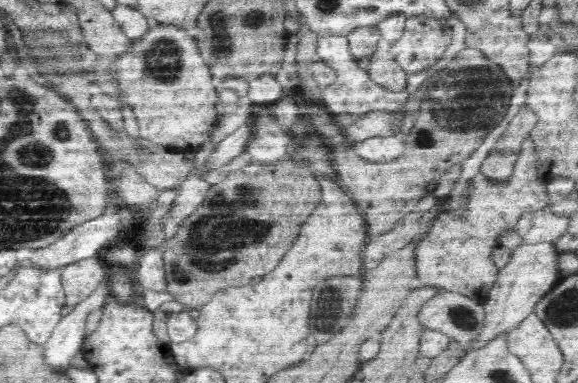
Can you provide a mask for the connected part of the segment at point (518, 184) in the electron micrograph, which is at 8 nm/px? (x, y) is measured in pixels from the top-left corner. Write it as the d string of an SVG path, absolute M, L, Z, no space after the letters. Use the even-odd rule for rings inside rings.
M531 139L523 143L513 175L507 181L493 183L483 175L473 177L475 187L469 195L469 211L463 217L443 213L431 225L429 233L419 241L415 249L419 279L429 287L459 291L471 299L485 299L499 273L491 261L491 249L495 247L495 241L503 235L503 231L515 230L523 214L543 210L547 206L549 195L545 191L545 183L537 181L539 177L541 159L535 155L535 145Z

